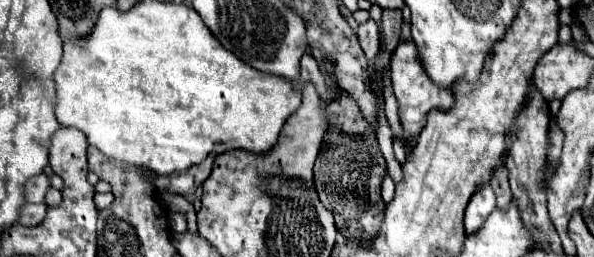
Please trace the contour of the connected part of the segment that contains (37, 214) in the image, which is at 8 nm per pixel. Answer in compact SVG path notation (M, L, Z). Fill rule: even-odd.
M25 203L23 209L19 211L21 213L19 223L23 223L23 225L39 225L43 221L43 217L45 217L45 211L47 211L45 203L39 203L39 205Z

